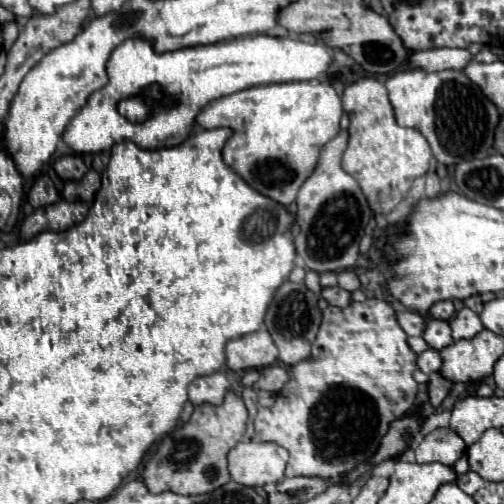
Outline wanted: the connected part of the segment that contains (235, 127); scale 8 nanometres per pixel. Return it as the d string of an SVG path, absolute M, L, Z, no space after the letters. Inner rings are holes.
M288 82L288 84L270 84L270 86L254 86L236 94L228 94L210 102L194 120L200 130L212 128L232 128L232 136L228 138L228 148L224 146L222 158L224 162L240 176L248 186L252 186L258 194L280 202L282 206L290 206L296 200L298 188L312 174L320 148L330 142L340 132L342 104L340 96L330 84L324 82Z

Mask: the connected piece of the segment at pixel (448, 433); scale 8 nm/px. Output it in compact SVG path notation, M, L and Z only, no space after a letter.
M436 428L424 436L424 440L414 448L416 462L440 462L444 466L452 466L466 450L464 440L452 428Z

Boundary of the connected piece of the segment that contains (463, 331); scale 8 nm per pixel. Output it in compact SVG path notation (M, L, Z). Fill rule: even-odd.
M466 306L450 320L450 328L452 328L452 338L454 338L454 340L472 338L472 336L476 336L480 330L484 330L478 314L472 312L472 310L466 308Z

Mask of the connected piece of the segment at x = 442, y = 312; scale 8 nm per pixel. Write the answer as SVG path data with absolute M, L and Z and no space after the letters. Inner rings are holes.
M444 300L444 302L436 302L432 308L430 308L430 314L438 320L450 320L454 316L454 304L450 300Z

